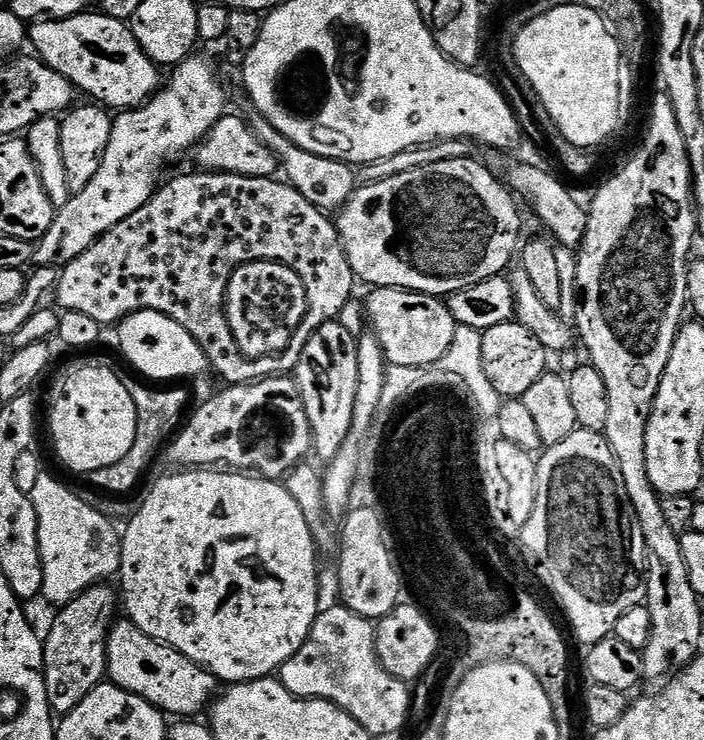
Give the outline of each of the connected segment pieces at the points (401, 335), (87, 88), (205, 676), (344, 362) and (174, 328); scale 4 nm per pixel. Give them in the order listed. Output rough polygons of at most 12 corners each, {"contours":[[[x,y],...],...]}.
{"contours":[[[372,288],[389,365],[428,368],[458,325],[441,297]],[[103,11],[30,28],[35,55],[109,110],[139,108],[161,69]],[[108,632],[106,676],[169,717],[196,715],[216,675],[142,634]],[[318,326],[294,379],[315,455],[342,450],[358,395],[357,333]],[[166,314],[120,321],[121,354],[149,381],[184,382],[210,365]]]}

